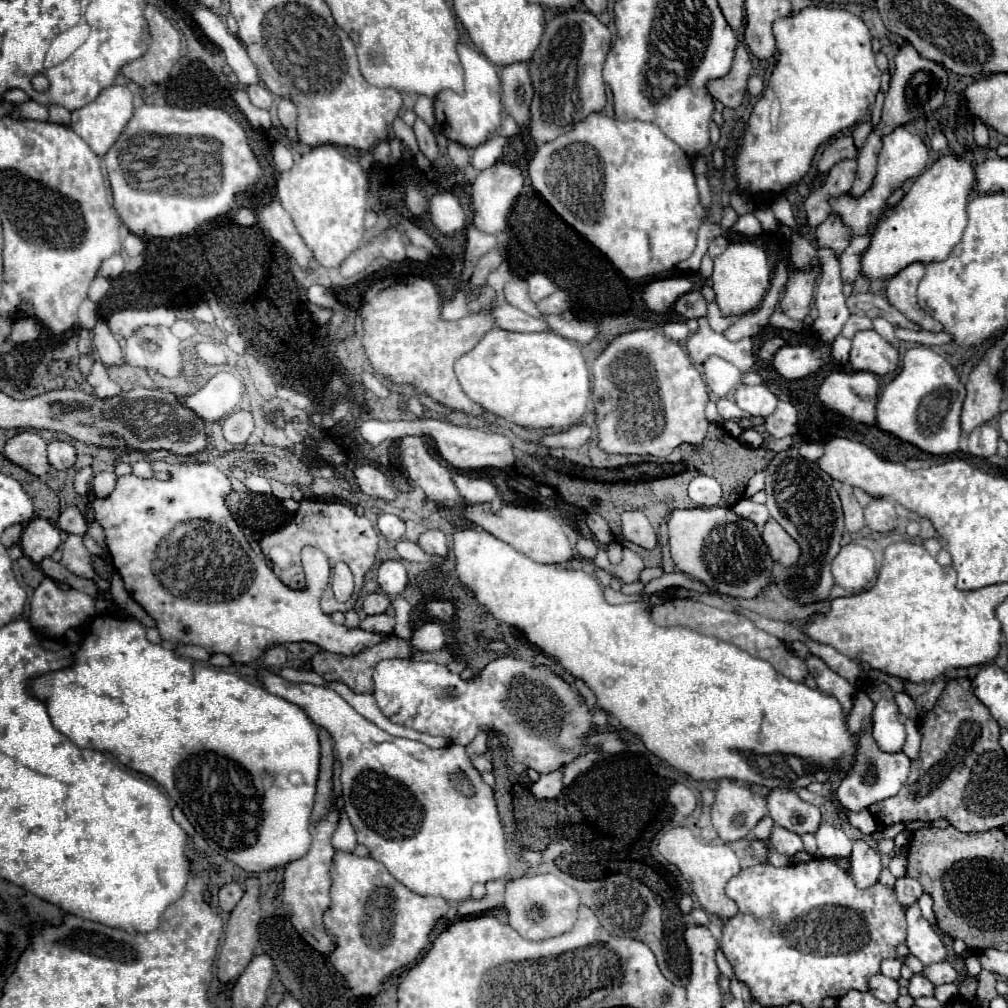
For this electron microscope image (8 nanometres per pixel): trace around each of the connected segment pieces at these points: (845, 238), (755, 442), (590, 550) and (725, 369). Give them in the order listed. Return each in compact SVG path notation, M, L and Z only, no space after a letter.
M829 214L827 220L817 228L815 236L817 236L819 246L829 246L837 254L841 254L851 240L851 228L843 224L839 214Z
M745 430L745 432L739 436L739 440L741 440L743 444L751 446L751 448L759 448L759 446L763 444L763 434L759 434L759 432L755 432L755 430Z
M581 538L581 540L577 542L577 552L579 552L583 558L593 560L595 554L597 554L597 550L599 550L599 546L597 546L593 540L585 540L585 538Z
M709 356L703 364L707 384L715 396L727 396L735 384L741 384L741 370L719 356Z

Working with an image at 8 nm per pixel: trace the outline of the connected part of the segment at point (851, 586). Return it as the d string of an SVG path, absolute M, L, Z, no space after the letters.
M845 544L841 552L835 556L831 564L833 578L839 586L847 588L849 592L861 592L869 586L877 574L875 558L869 548L863 544Z

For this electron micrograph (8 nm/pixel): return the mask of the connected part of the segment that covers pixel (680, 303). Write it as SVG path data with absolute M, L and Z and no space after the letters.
M687 292L677 300L675 312L685 318L701 318L707 316L707 302L701 292Z

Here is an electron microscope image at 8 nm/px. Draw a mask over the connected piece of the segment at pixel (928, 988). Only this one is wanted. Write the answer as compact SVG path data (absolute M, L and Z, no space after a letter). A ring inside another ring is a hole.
M915 974L915 976L909 980L907 990L909 990L909 994L911 994L913 998L919 998L919 996L933 996L933 990L935 990L935 988L933 988L933 984L931 984L927 978Z

